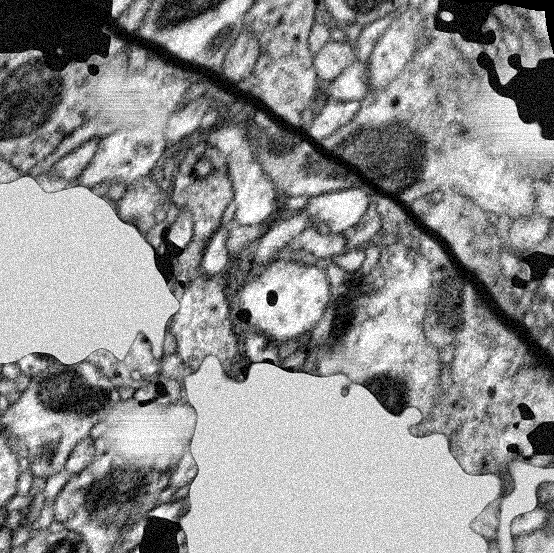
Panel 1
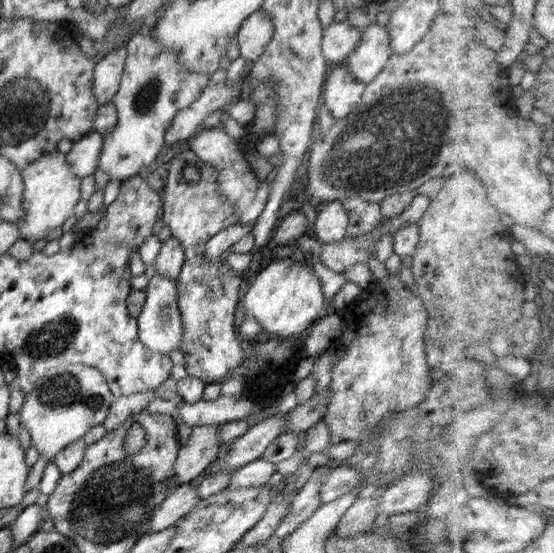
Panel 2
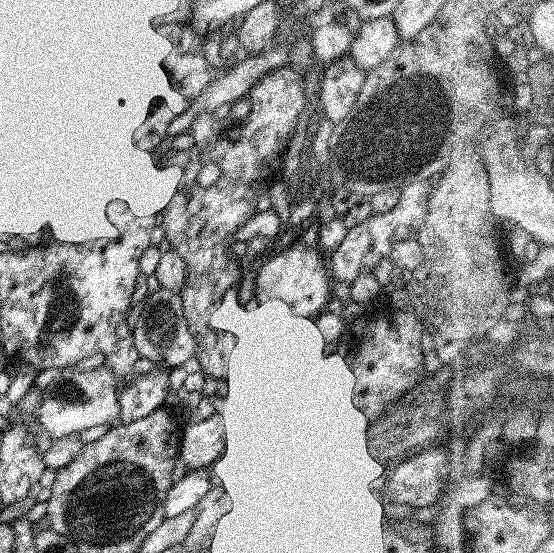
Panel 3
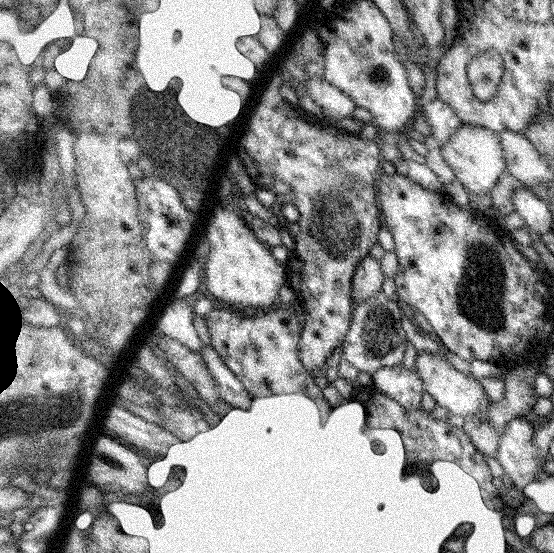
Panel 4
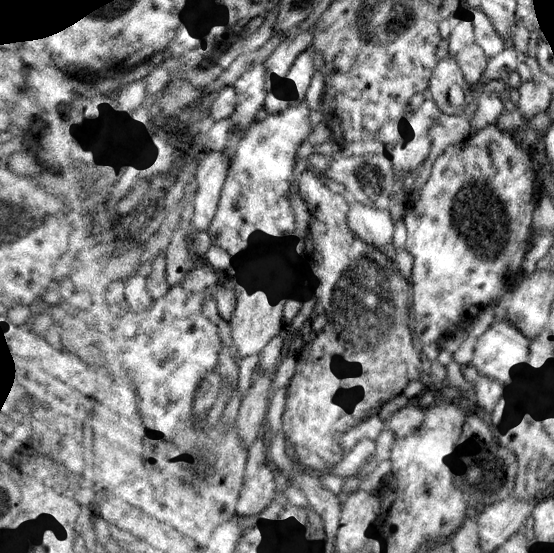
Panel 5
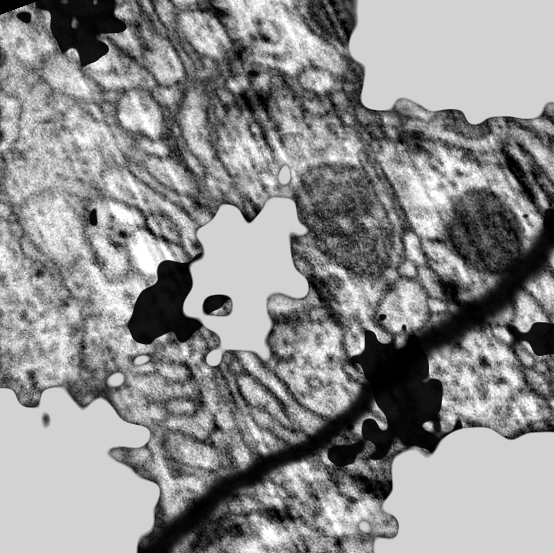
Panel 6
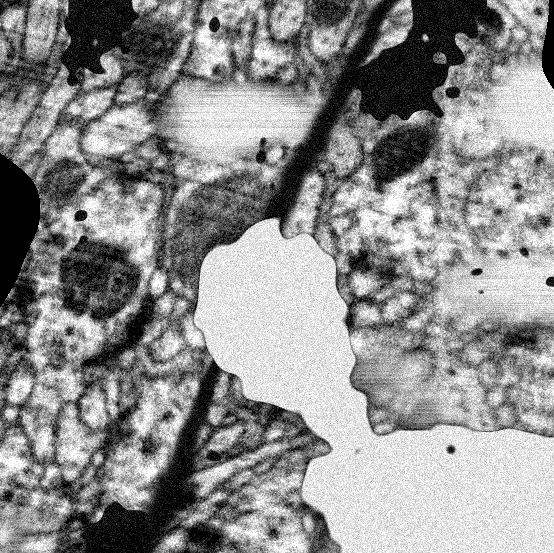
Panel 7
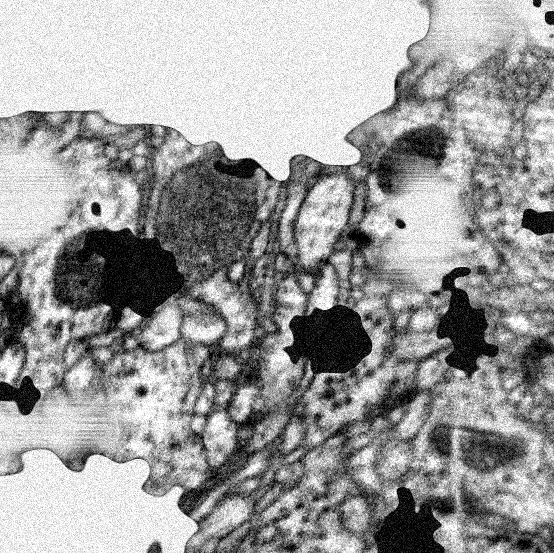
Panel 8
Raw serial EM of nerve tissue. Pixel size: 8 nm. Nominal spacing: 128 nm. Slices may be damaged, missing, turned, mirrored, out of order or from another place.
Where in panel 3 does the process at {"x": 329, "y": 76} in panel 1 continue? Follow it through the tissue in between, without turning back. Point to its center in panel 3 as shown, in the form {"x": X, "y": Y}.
{"x": 330, "y": 44}

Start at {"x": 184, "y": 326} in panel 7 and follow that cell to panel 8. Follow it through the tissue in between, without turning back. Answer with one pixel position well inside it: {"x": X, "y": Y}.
{"x": 198, "y": 329}

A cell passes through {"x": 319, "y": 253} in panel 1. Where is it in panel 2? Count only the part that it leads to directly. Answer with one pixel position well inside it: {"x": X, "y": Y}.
{"x": 337, "y": 257}

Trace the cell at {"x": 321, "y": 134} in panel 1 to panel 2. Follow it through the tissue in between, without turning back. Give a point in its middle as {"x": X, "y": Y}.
{"x": 342, "y": 92}

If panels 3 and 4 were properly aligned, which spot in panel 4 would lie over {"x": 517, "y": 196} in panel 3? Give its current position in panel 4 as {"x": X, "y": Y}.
{"x": 52, "y": 203}

